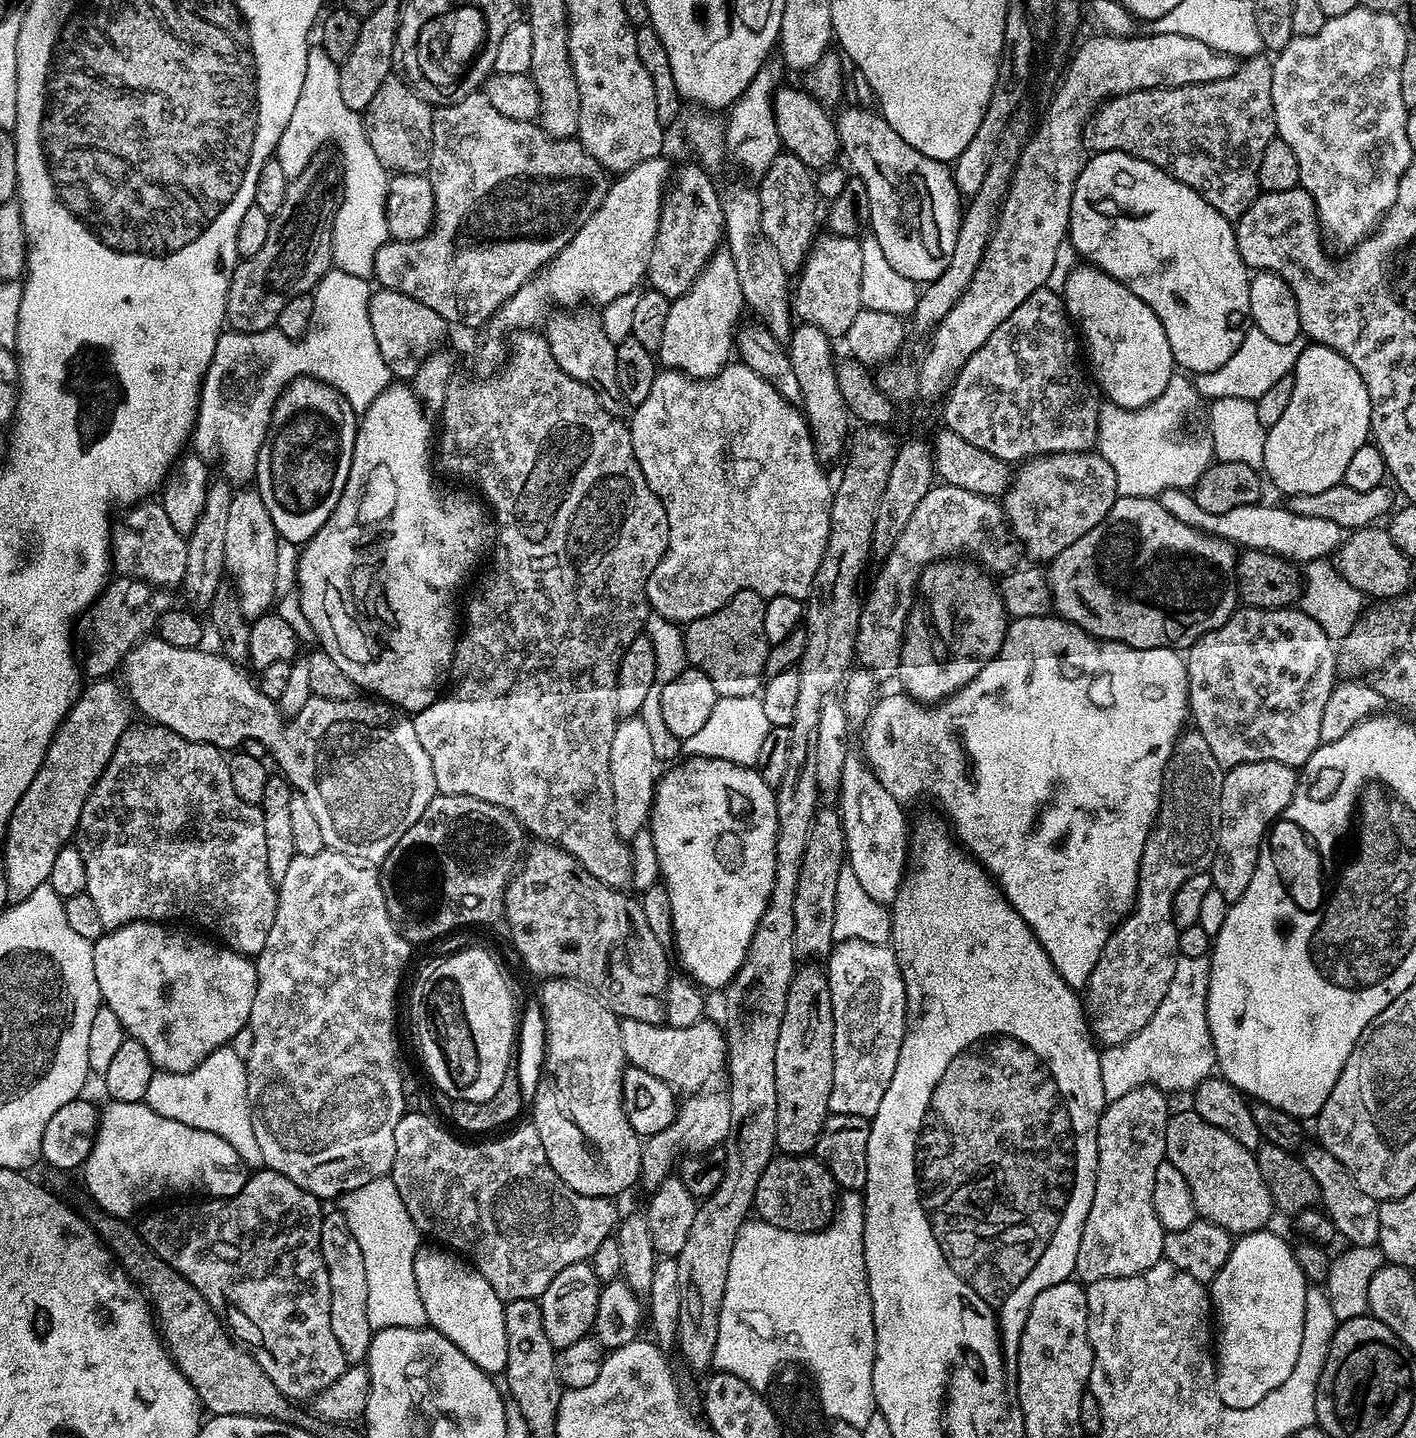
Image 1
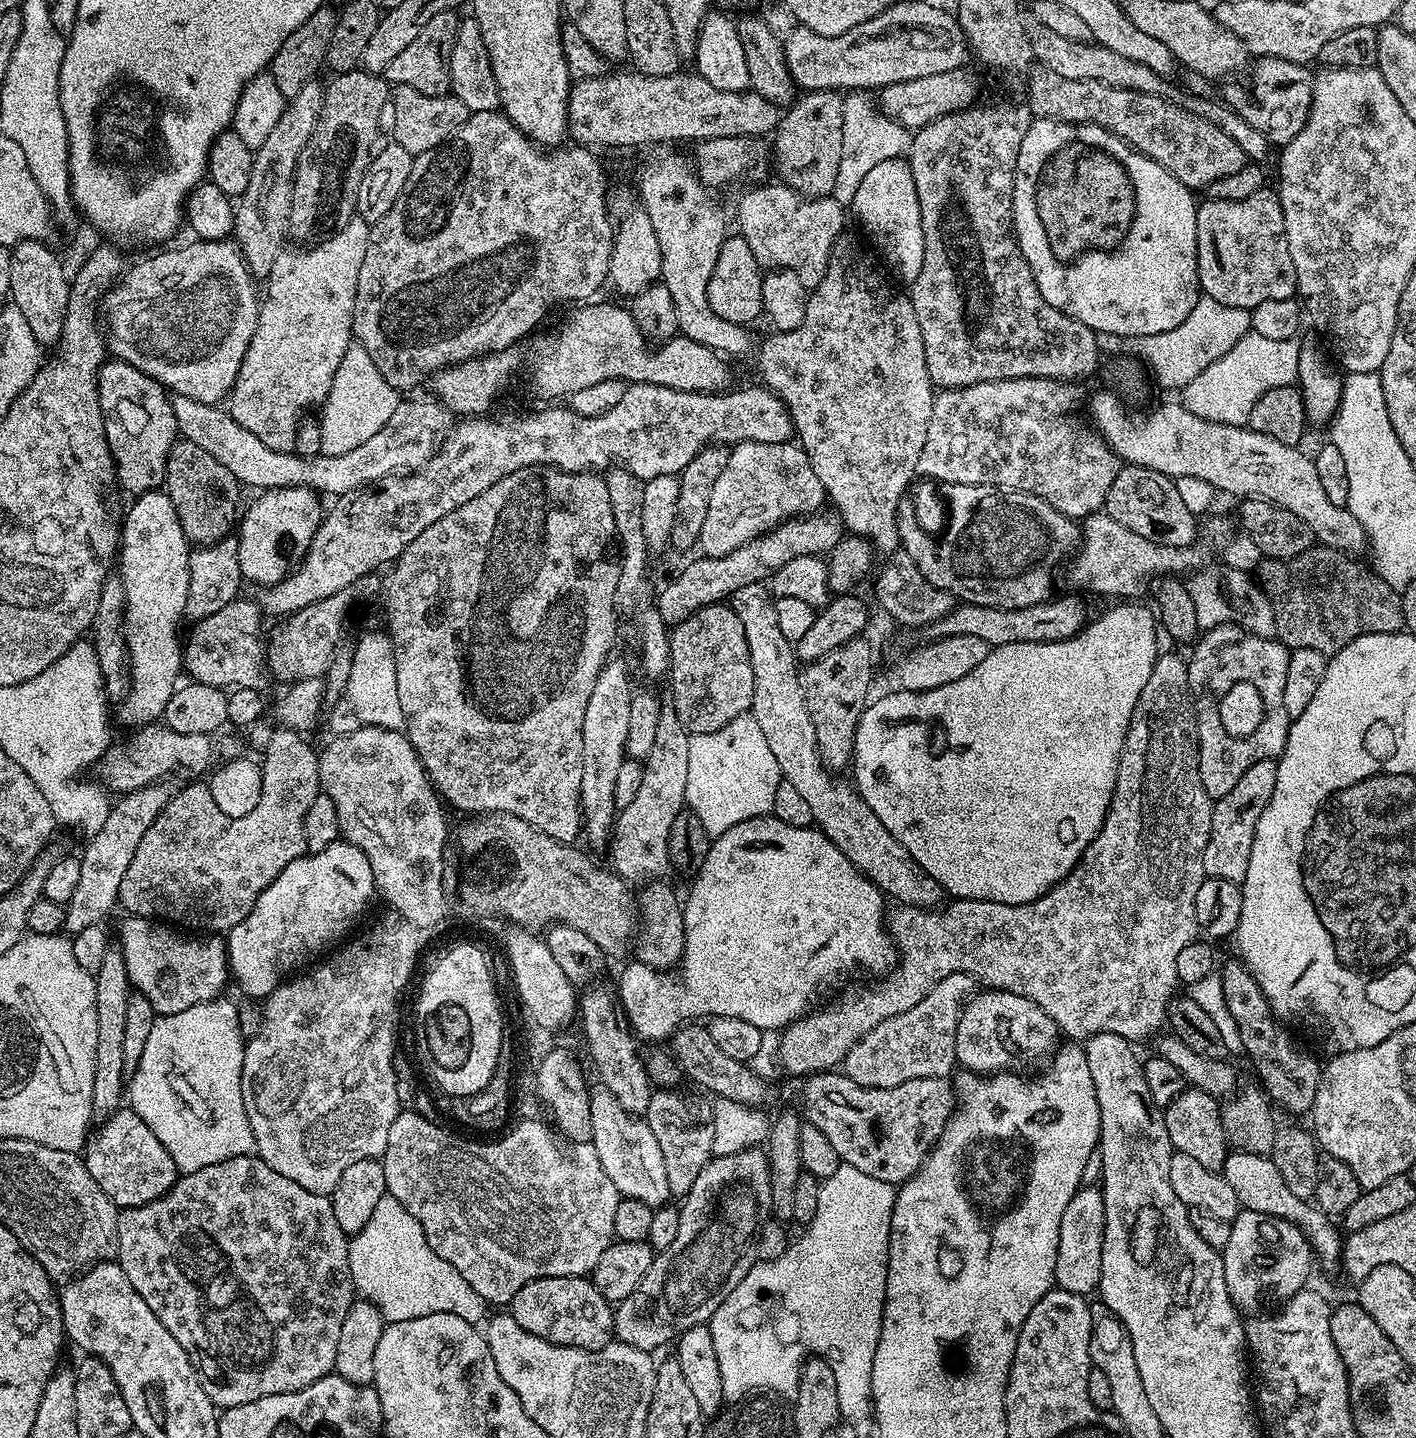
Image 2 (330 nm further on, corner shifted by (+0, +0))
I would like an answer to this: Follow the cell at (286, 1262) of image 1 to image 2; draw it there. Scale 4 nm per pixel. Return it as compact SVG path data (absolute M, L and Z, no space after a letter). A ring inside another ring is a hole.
M259 1155L235 1156L214 1166L202 1166L202 1170L181 1175L175 1186L164 1196L142 1206L122 1208L118 1214L118 1238L120 1255L118 1263L126 1274L130 1286L142 1294L142 1302L154 1310L154 1318L174 1334L178 1346L186 1350L190 1362L200 1375L206 1394L217 1409L233 1408L246 1402L258 1402L258 1398L270 1398L270 1394L300 1392L306 1386L318 1382L335 1369L338 1354L338 1338L342 1334L342 1322L354 1303L354 1289L350 1262L348 1261L349 1237L345 1236L338 1218L334 1218L334 1206L328 1196L302 1190L298 1182L290 1182L283 1174L278 1174Z

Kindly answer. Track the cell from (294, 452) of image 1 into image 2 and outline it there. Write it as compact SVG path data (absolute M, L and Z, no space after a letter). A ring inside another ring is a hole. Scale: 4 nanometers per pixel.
M270 488L257 496L239 521L236 557L245 581L267 586L285 580L307 554L322 519L321 497L310 488Z

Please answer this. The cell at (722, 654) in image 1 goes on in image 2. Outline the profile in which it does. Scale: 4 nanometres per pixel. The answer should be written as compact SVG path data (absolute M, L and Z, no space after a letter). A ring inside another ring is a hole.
M724 602L705 604L670 632L666 675L672 679L670 703L682 726L692 734L722 730L726 722L745 715L754 698L754 672L742 622Z

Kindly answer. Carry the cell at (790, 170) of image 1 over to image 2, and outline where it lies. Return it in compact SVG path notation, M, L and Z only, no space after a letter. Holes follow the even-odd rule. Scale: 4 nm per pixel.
M812 90L801 95L783 113L782 119L774 133L776 145L770 148L771 155L776 155L776 172L779 183L793 188L805 198L831 196L834 182L838 178L838 162L842 162L842 110L844 96L836 90Z

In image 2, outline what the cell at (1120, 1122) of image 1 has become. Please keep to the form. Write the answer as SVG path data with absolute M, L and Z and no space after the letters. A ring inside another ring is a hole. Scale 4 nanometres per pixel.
M1083 1187L1072 1195L1062 1216L1062 1226L1058 1236L1058 1258L1056 1259L1056 1288L1087 1297L1088 1292L1095 1293L1102 1278L1102 1242L1104 1241L1104 1193L1099 1187Z

